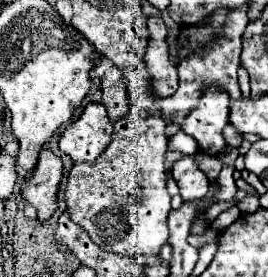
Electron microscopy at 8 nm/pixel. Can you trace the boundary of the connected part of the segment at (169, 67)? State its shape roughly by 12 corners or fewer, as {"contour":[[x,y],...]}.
{"contour":[[148,17],[150,47],[146,67],[156,95],[178,89],[176,65],[170,61],[162,17]]}

